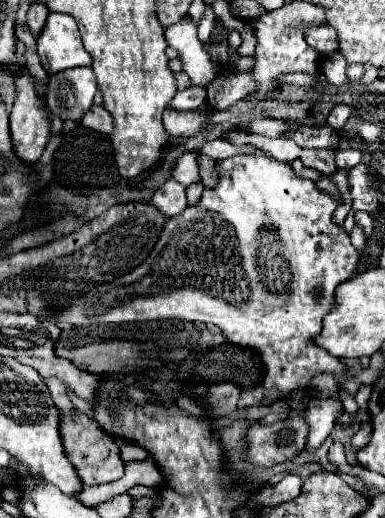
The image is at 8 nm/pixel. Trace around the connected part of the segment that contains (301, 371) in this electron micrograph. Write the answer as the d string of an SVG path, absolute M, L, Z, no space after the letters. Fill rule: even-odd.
M234 156L222 160L216 170L220 176L218 186L214 190L204 188L200 204L188 206L180 216L166 222L156 248L144 264L74 300L64 312L56 312L52 322L74 326L170 318L212 322L222 328L230 342L260 354L266 366L264 392L268 402L278 400L282 392L310 390L310 380L318 372L344 378L340 360L312 344L312 338L322 330L322 318L332 308L336 286L348 280L360 262L360 252L350 244L342 226L332 222L332 212L340 204L330 194L316 192L312 180L296 178L292 166L276 158ZM264 230L276 232L276 236L262 236Z

